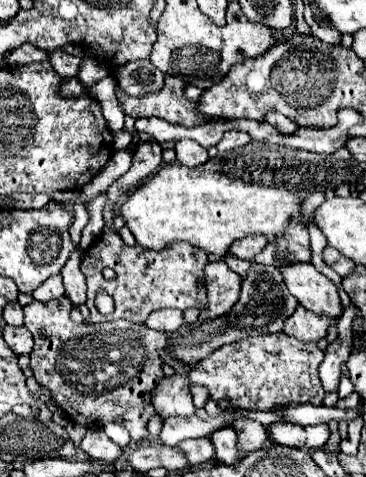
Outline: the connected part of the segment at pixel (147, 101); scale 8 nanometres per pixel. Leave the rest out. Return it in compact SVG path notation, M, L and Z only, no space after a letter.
M166 76L164 88L158 94L132 98L132 96L124 94L120 88L116 94L118 94L120 104L124 104L124 112L134 118L158 116L162 120L168 120L172 124L182 124L186 128L204 124L208 118L196 114L194 102L184 98L182 88L184 88L182 80L176 80L174 76Z

